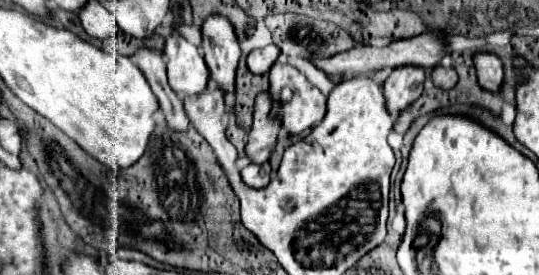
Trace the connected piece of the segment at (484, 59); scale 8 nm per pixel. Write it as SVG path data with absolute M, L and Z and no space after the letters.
M475 53L473 63L475 63L475 69L477 69L479 85L485 91L499 93L501 87L503 87L503 79L505 79L503 61L495 53Z

